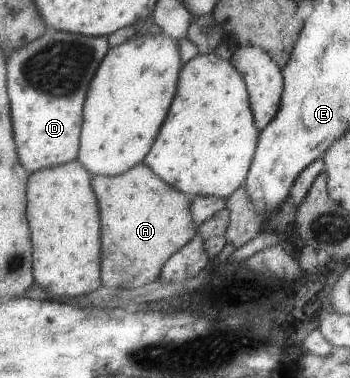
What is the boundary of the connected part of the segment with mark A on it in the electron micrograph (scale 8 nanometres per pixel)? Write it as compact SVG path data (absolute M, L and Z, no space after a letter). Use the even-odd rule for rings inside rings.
M143 161L113 176L93 175L91 188L95 196L98 197L100 249L102 249L102 253L100 253L102 255L100 281L106 287L135 288L154 281L159 277L162 264L197 233L198 225L190 213L193 196L171 188L157 175L154 175L154 172Z

